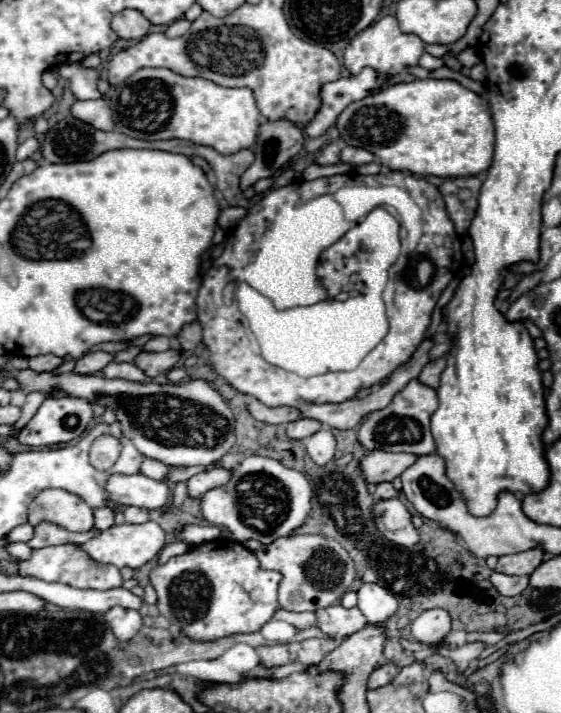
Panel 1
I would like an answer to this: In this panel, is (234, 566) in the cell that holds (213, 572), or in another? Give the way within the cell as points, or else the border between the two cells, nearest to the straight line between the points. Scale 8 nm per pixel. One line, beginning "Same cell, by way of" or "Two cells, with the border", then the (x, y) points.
Same cell, by way of (223, 568)

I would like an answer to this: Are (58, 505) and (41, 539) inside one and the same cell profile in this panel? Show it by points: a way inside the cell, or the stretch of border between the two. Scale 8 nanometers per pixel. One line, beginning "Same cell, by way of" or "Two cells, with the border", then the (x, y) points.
Two cells, with the border (35, 526), (48, 522), (62, 527), (66, 531), (73, 532), (90, 531), (90, 529), (94, 528)

